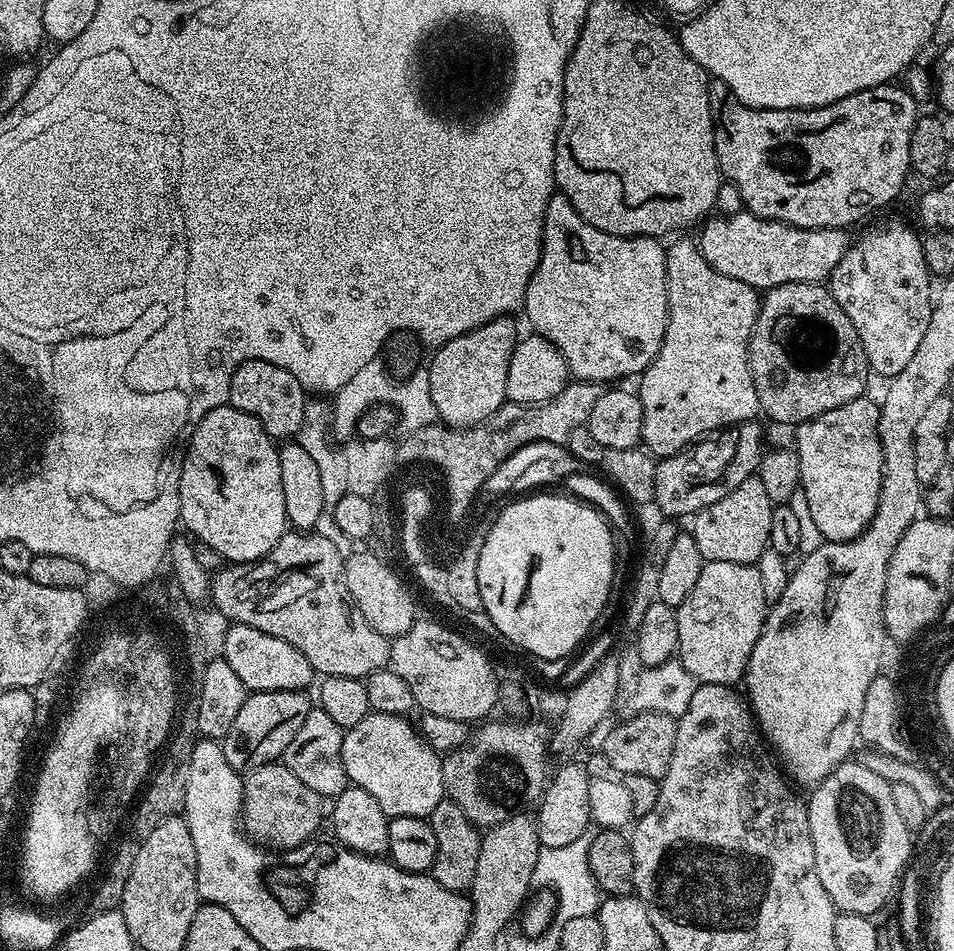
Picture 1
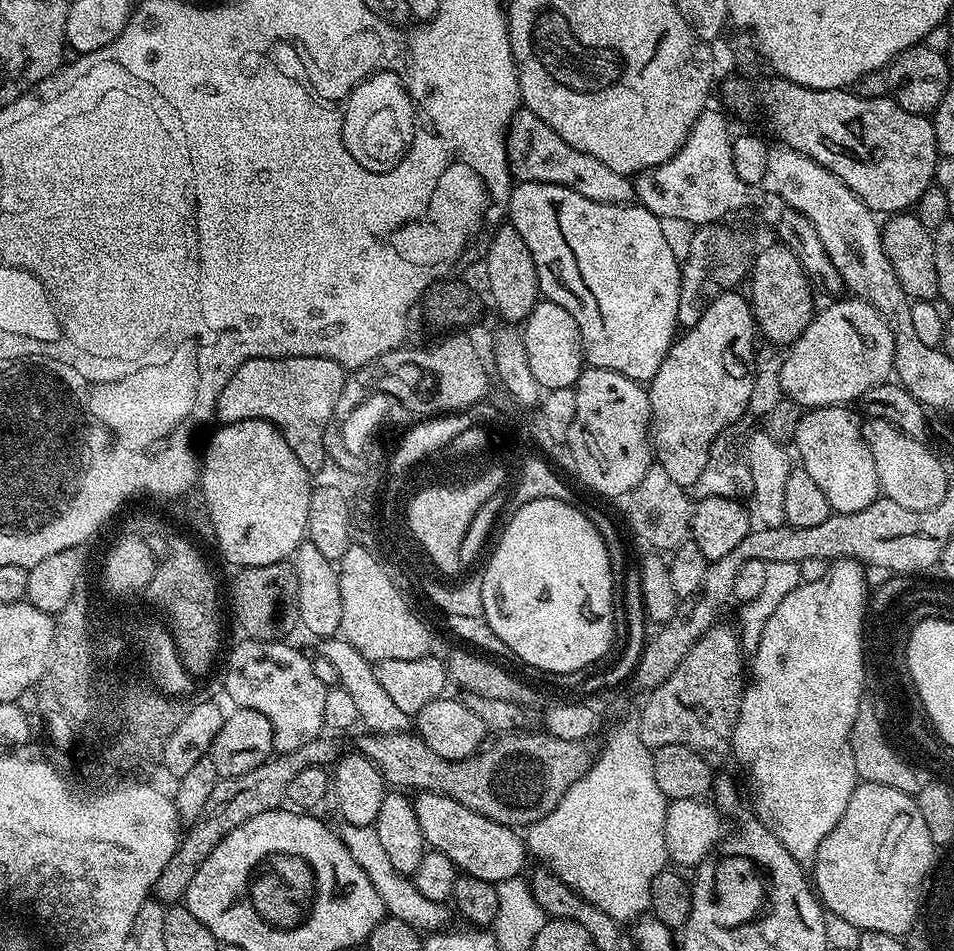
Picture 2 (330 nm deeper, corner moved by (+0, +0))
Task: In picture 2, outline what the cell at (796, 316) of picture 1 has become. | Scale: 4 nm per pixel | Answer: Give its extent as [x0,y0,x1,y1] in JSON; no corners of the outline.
[750,243,814,346]

